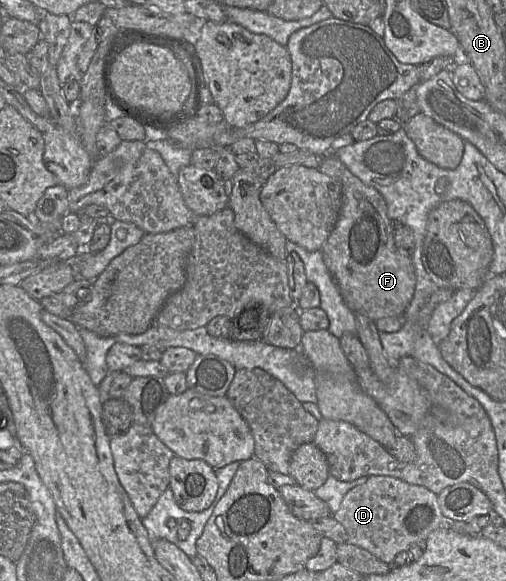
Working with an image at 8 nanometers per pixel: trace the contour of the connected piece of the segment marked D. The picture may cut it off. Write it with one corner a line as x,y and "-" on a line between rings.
371,475
363,484
349,490
345,494
340,508
331,516
345,528
347,542
369,551
387,564
392,564
395,556
401,551
408,551
413,543
426,540
431,532
446,522
434,492
424,486
410,484
399,478
386,475

